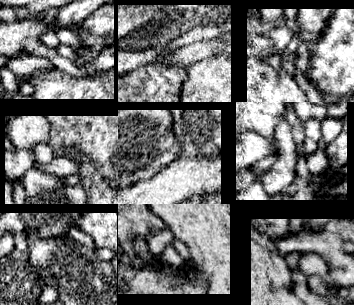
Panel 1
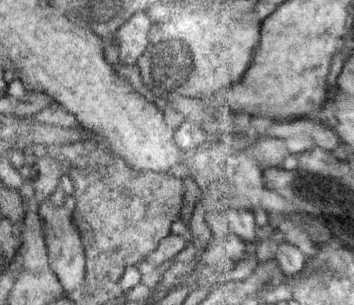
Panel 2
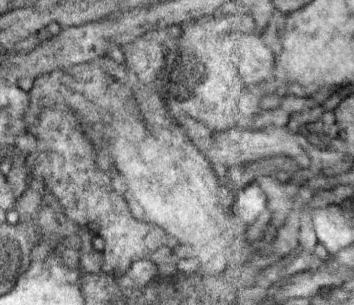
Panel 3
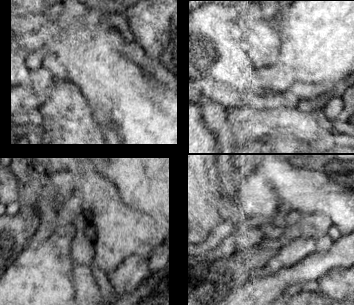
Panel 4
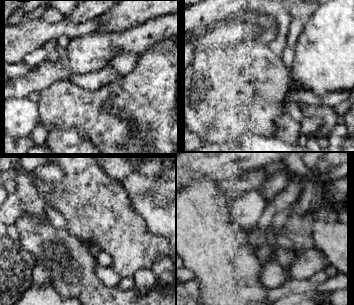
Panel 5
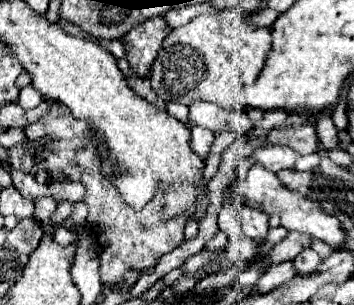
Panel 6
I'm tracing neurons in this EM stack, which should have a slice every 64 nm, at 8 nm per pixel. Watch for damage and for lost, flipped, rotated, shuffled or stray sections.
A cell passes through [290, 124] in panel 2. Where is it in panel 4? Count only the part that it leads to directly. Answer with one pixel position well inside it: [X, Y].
[250, 122]

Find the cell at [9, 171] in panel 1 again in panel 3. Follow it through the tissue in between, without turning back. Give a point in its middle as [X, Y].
[4, 130]

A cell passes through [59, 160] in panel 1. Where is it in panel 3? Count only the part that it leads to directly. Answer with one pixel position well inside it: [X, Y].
[27, 142]

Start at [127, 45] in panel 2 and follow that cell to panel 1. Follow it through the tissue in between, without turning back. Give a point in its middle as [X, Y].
[122, 130]

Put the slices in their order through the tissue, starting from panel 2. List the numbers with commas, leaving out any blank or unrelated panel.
2, 6, 4, 3, 5, 1

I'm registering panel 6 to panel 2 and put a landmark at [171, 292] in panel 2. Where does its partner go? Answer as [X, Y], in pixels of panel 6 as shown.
[186, 296]

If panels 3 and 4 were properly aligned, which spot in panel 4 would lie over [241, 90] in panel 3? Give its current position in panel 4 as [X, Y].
[252, 72]

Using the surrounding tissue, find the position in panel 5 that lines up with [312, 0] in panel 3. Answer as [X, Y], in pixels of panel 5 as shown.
[323, 5]

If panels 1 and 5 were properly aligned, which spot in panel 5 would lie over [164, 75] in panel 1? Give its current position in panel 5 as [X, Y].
[165, 74]

